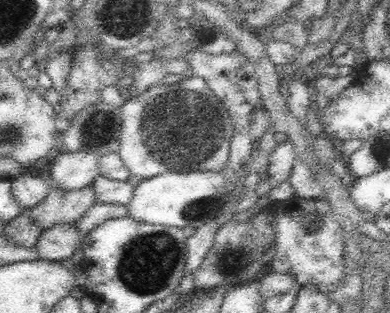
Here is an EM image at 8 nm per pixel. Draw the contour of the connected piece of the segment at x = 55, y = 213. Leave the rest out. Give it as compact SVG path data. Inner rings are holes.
M91 186L72 192L50 189L36 206L22 210L22 216L28 217L40 231L46 231L59 225L75 226L94 204Z

